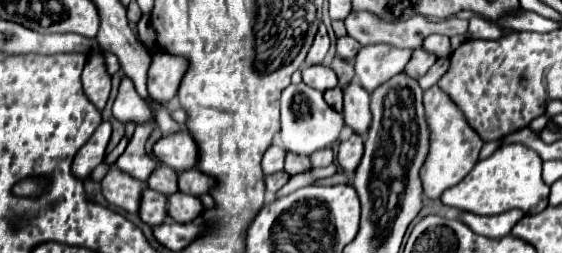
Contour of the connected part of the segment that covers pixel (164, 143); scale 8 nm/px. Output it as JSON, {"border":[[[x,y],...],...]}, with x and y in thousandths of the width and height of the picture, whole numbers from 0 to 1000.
{"border":[[[313,518],[288,534],[274,565],[270,605],[285,644],[306,660],[317,684],[317,676],[335,676],[349,652],[352,581],[335,518]]]}

